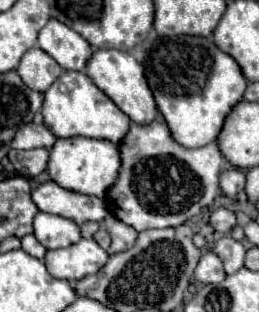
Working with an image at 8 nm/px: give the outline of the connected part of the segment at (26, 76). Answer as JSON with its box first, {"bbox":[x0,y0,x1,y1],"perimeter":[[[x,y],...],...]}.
{"bbox":[16,46,62,92],"perimeter":[[[34,46],[34,48],[30,48],[30,50],[22,56],[16,72],[20,74],[22,82],[24,82],[30,90],[46,92],[48,86],[60,76],[62,68],[60,68],[58,62],[56,62],[52,56],[48,56],[42,48]]]}

